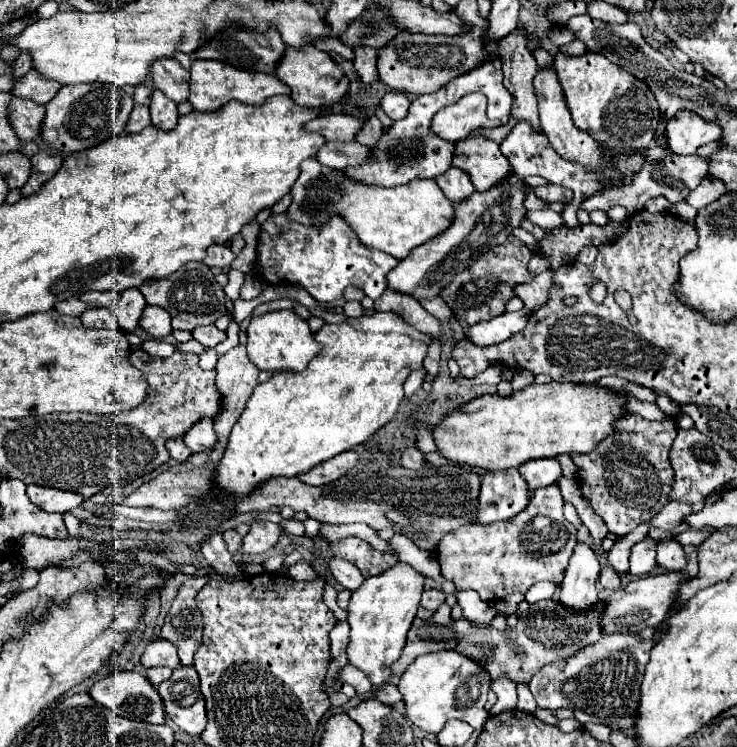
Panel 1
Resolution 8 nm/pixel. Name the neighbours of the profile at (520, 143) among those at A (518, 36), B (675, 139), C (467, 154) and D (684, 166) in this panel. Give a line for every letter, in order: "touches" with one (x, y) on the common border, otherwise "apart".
A: touches (532, 125)
B: apart
C: touches (506, 158)
D: touches (589, 197)

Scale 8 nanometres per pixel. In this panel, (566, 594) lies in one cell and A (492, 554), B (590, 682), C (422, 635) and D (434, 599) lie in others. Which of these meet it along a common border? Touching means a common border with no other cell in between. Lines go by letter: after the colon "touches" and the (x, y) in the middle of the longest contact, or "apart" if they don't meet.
A: touches (568, 563)
B: apart
C: touches (576, 610)
D: apart

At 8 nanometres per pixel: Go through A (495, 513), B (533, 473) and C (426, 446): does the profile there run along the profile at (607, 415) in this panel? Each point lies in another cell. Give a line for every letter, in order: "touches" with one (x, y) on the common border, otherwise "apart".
A: touches (503, 469)
B: touches (536, 459)
C: touches (434, 443)

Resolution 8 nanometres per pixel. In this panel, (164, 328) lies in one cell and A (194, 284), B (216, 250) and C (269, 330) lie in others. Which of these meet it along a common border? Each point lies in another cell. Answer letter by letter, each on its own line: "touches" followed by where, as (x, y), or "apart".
A: touches (164, 310)
B: apart
C: apart

